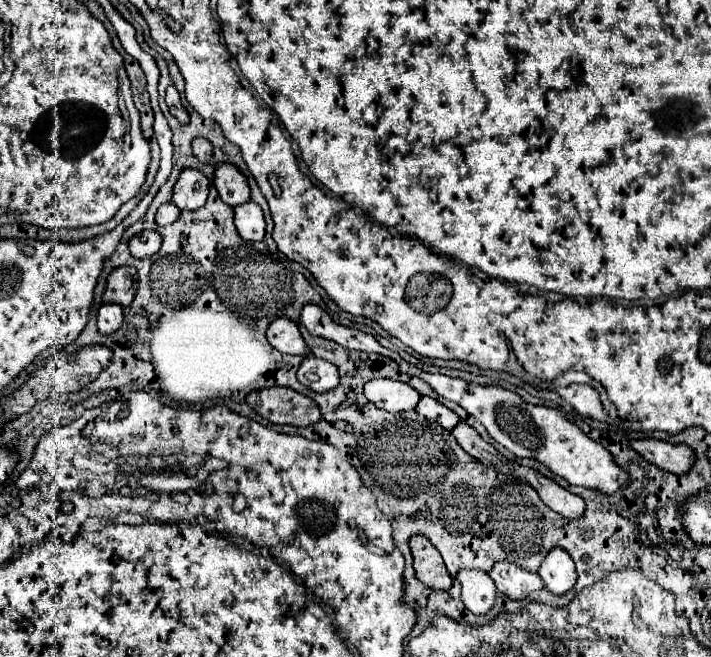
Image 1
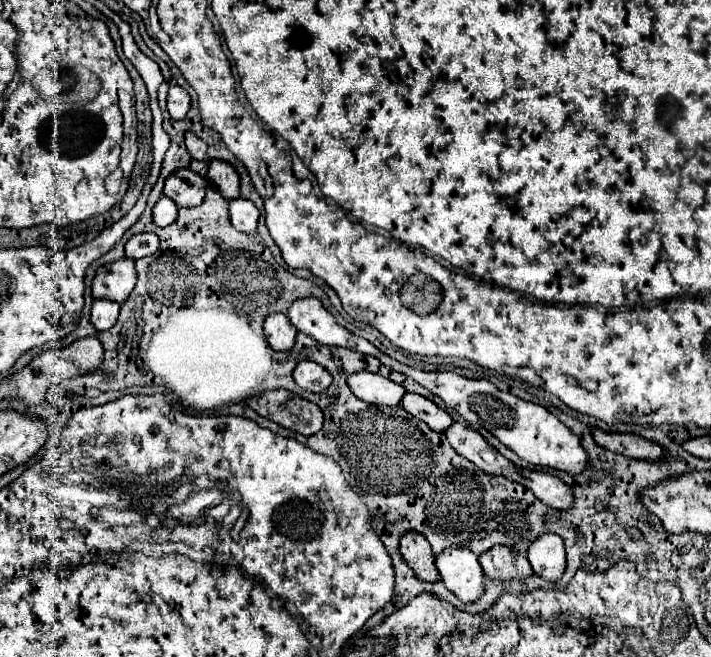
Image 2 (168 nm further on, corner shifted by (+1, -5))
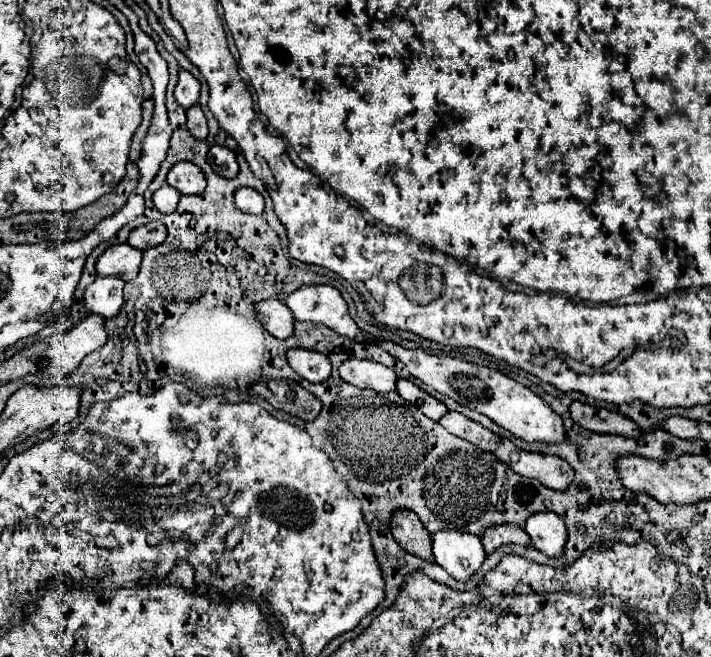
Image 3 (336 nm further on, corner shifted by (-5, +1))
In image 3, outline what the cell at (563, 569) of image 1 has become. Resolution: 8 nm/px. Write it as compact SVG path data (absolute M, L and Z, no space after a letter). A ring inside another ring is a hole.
M536 512L526 518L524 530L528 532L532 544L546 556L560 556L568 540L564 520L554 512Z

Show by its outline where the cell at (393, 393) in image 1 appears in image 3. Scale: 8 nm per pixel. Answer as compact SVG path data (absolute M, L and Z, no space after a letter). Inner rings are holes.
M358 358L344 360L338 372L340 378L346 380L348 384L354 384L358 388L370 388L374 392L392 392L398 378L392 368L386 368L384 364L378 362L358 360Z

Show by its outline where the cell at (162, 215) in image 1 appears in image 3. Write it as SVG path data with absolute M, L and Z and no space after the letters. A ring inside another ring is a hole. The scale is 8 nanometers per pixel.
M164 184L160 190L154 192L152 200L154 200L154 206L156 206L162 214L172 214L172 212L176 210L176 206L178 206L180 194L178 194L172 186Z

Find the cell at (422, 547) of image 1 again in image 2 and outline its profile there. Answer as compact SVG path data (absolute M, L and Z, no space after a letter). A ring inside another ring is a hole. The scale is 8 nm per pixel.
M418 532L404 534L400 540L400 554L408 562L408 566L414 570L416 578L420 578L424 582L438 582L440 580L436 564L432 562L434 552L422 534L418 534Z

